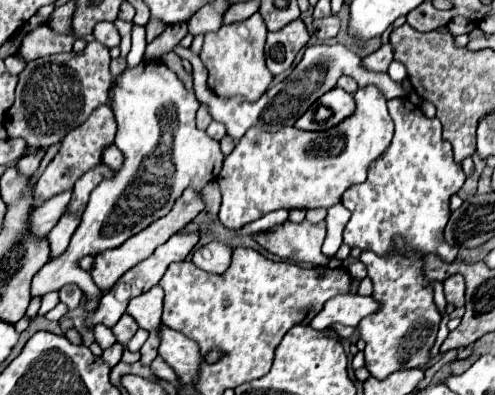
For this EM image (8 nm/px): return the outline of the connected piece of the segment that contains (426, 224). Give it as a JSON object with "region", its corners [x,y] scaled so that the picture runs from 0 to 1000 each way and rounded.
{"region":[[[820,248],[788,253],[788,294],[800,314],[792,365],[764,405],[747,415],[739,461],[707,471],[691,496],[691,516],[711,542],[695,582],[695,618],[703,618],[707,628],[747,633],[764,648],[776,648],[776,643],[788,643],[792,633],[792,603],[800,592],[812,592],[836,633],[848,633],[861,643],[877,638],[893,648],[897,663],[913,663],[921,658],[925,623],[909,623],[897,608],[897,572],[909,547],[909,501],[933,476],[941,446],[913,400],[913,365],[893,349],[893,319],[885,299],[861,299],[853,278],[828,263]]]}

